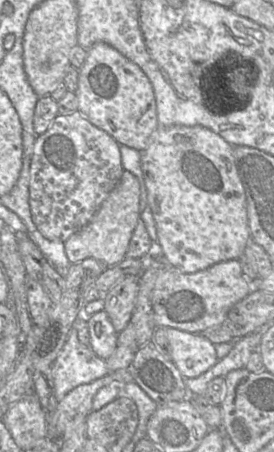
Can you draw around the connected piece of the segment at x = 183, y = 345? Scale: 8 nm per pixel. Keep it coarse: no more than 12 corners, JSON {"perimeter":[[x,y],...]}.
{"perimeter":[[166,328],[168,356],[185,379],[218,361],[201,334]]}

